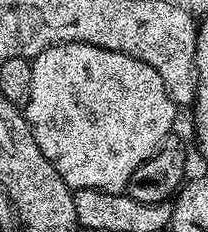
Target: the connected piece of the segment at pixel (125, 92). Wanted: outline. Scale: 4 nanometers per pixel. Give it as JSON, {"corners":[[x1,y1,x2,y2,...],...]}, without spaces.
{"corners":[[88,43,53,45,31,60,31,68,33,89,29,89,25,114,37,145,41,145,41,153,49,157,53,169,57,169,68,187,75,191,126,192,129,177,133,177,137,165,148,159,174,128,171,126,175,123,177,105,171,100,157,69,125,53]]}

